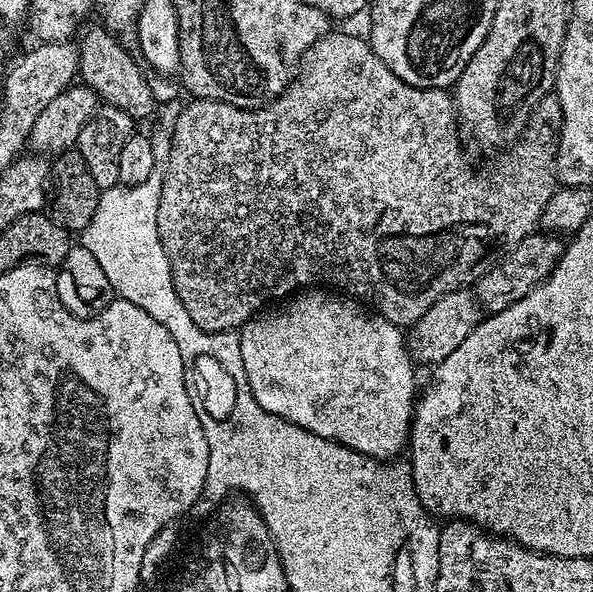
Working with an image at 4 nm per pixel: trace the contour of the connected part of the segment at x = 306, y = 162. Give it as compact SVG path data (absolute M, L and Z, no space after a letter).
M331 31L328 32L327 36L320 37L319 41L313 43L313 47L306 55L304 55L301 62L301 68L298 70L297 76L295 80L292 81L290 87L286 89L280 97L276 97L274 101L258 109L239 109L236 105L230 105L224 101L191 99L188 100L188 102L188 105L180 111L179 118L175 121L175 134L171 137L171 154L167 157L167 165L165 164L163 186L161 187L159 206L157 207L157 235L165 247L165 255L171 264L173 287L177 291L181 303L185 303L185 311L189 311L189 316L193 318L193 323L197 323L197 327L201 327L201 331L225 333L238 330L245 322L250 321L252 317L256 316L264 306L274 302L271 301L274 297L284 296L283 298L286 298L288 295L302 290L299 289L302 285L311 285L307 287L330 287L332 290L338 291L340 294L346 295L348 298L354 299L364 306L370 307L374 312L378 313L379 316L392 321L394 325L410 327L414 325L417 319L421 319L421 315L425 315L425 311L429 311L429 307L433 307L433 303L437 303L437 299L441 299L441 295L445 295L446 293L458 293L466 290L468 287L474 286L475 281L484 277L485 274L487 274L487 272L489 272L509 251L513 251L513 247L517 247L517 243L521 243L521 239L525 239L529 234L536 232L536 230L540 228L543 220L545 203L549 203L549 199L553 199L553 195L557 188L557 178L555 176L555 152L559 146L557 140L559 136L559 127L563 122L561 105L558 97L549 95L545 99L541 99L541 103L536 105L535 113L529 119L527 128L523 130L523 136L515 142L510 151L502 154L504 157L500 159L499 166L497 166L496 169L491 169L488 173L474 173L474 171L467 166L467 161L463 158L463 149L459 146L459 133L455 130L455 121L457 125L457 114L455 112L454 96L452 96L447 89L418 89L409 83L405 83L401 79L397 79L397 75L393 75L393 71L389 67L385 67L385 63L381 63L379 56L373 52L370 40L363 38L362 41L361 38L354 37L351 33L335 33L335 31Z

